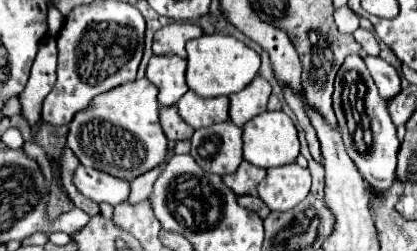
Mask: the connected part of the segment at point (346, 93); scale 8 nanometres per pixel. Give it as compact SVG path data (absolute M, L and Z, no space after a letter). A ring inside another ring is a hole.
M357 53L347 57L337 73L333 109L339 121L339 131L343 135L347 155L353 159L363 179L375 189L387 189L395 179L397 151L401 141L397 139L395 125L391 121L391 115L387 113L387 101L379 97L377 85L375 81L371 81L367 65L363 65L363 57Z

